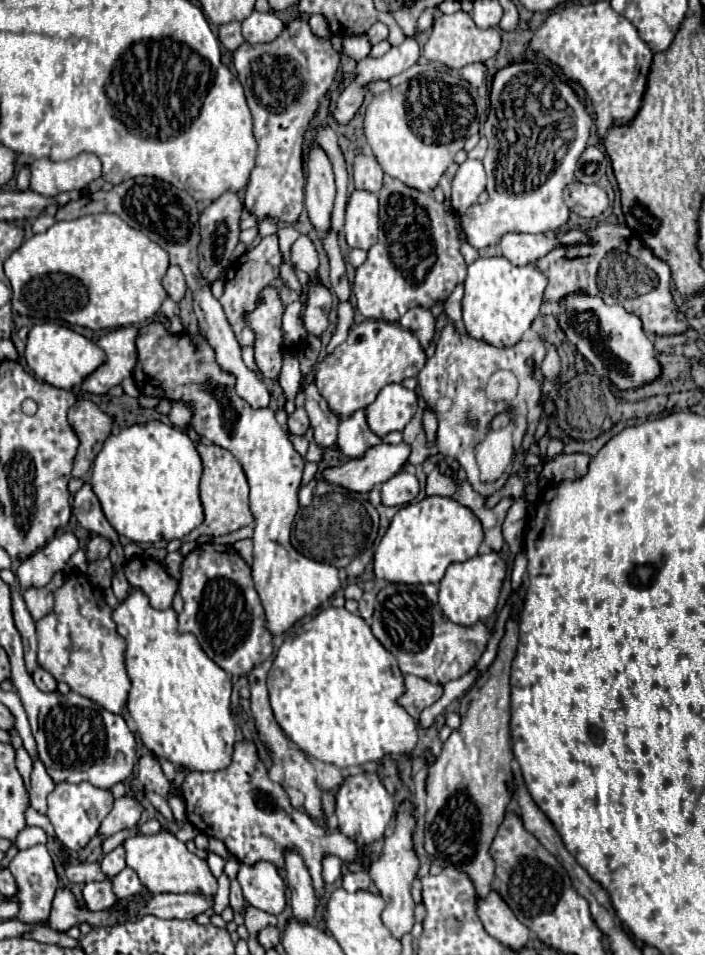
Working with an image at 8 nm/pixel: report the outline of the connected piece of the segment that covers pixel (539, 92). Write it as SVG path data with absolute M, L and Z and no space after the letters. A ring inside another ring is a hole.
M514 63L494 75L490 93L490 115L484 125L488 139L488 153L484 157L484 169L488 175L486 191L488 201L484 205L472 205L460 219L468 237L468 243L476 249L498 245L500 237L508 231L518 233L554 233L568 223L568 207L562 199L562 191L574 181L576 159L588 145L592 119L586 107L576 97L574 89L564 83L548 65L540 63Z

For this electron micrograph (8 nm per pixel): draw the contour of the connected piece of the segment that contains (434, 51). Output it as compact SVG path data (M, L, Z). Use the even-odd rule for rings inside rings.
M458 11L454 15L436 15L432 25L432 35L422 49L422 57L428 61L440 61L446 67L458 71L470 63L492 59L498 53L498 49L500 49L498 29L478 29L468 13Z

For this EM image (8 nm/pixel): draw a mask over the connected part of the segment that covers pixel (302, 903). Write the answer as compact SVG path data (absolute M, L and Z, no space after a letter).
M286 849L284 871L288 889L292 891L292 915L300 921L310 921L316 911L316 895L310 873L296 849Z

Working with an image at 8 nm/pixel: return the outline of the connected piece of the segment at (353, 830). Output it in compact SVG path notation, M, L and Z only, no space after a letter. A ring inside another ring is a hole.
M360 771L356 775L348 775L340 789L336 791L336 819L338 829L356 839L358 845L370 845L384 835L386 825L392 821L394 815L394 799L384 789L378 773L374 771Z

